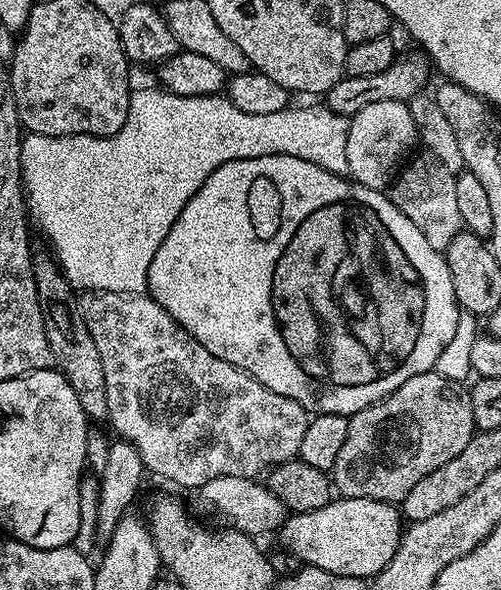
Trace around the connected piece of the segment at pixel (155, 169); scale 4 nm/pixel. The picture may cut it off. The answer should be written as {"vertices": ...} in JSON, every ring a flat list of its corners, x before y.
{"vertices":[[163,87,156,89,140,89,131,94,128,98,128,114,126,123,122,123,122,131,118,131,109,137,91,137,90,135,70,135,69,137,51,137,41,133,28,133,20,143,20,172,24,182,24,195,26,198,26,209,30,214,31,220,38,228,44,232,44,237,48,240,51,256,54,258,60,270,64,273,64,278,72,286,80,291,114,291,115,293,144,293,148,287,148,272,150,263,154,263,154,251,162,247,162,239,174,227,178,215,182,215,182,207,190,203,194,191,206,183,206,179,222,163,230,163,238,159,254,159,262,155,290,155,298,159,306,159,306,163,314,163,331,173,341,175,348,173,350,163,346,159,346,135,348,134,349,118,342,113,336,113,329,109,327,104,320,105,300,105,289,107,282,111,273,111,271,115,250,115,247,111,238,111,234,103,228,100,227,96,202,95,201,97,187,97,186,95,174,95]]}

